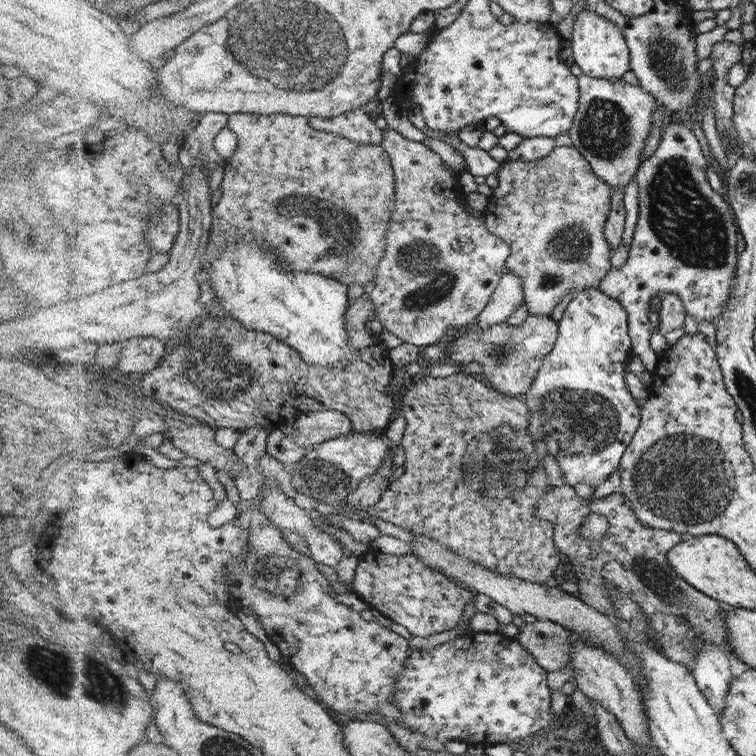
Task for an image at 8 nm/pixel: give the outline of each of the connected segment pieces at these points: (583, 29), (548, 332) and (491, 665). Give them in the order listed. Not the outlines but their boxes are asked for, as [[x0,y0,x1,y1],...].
[[568,5,630,79],[446,314,557,397],[392,631,552,748]]

